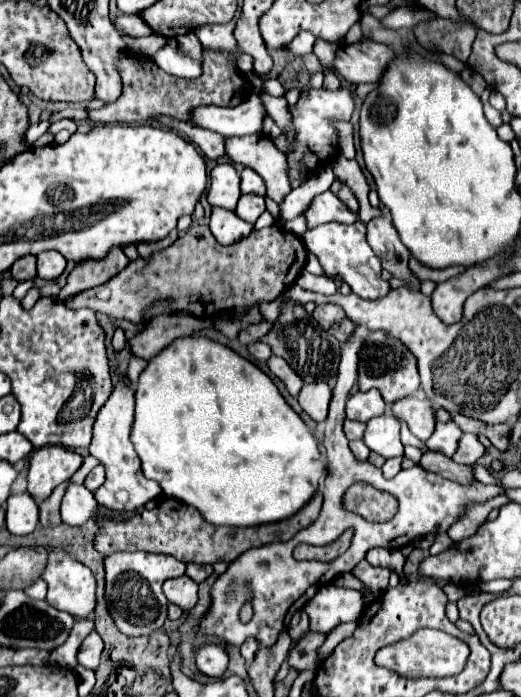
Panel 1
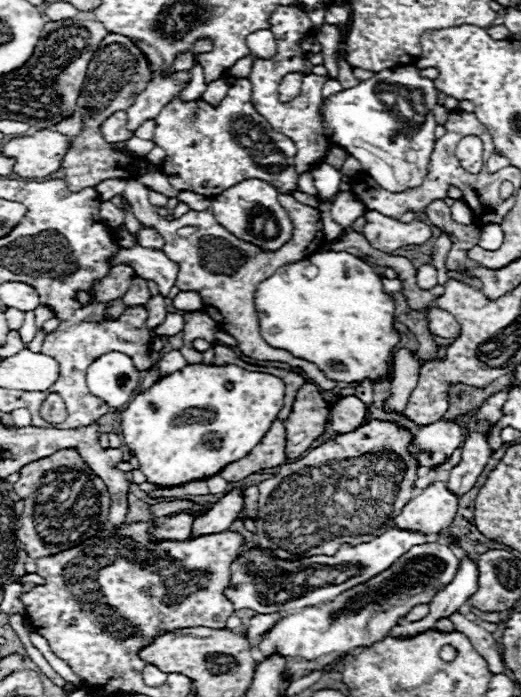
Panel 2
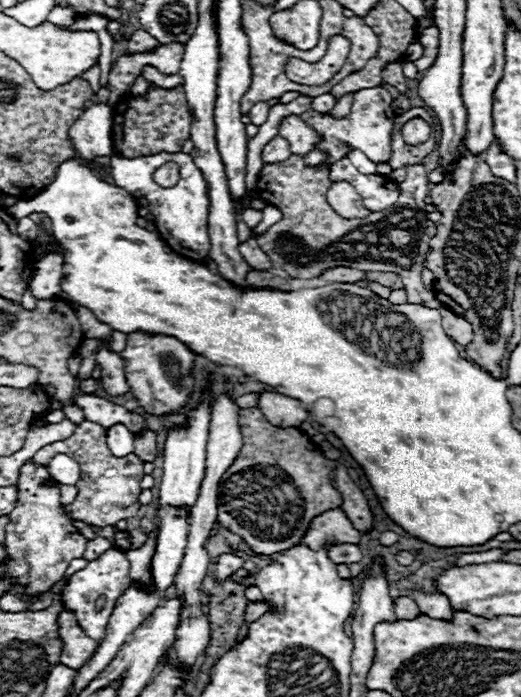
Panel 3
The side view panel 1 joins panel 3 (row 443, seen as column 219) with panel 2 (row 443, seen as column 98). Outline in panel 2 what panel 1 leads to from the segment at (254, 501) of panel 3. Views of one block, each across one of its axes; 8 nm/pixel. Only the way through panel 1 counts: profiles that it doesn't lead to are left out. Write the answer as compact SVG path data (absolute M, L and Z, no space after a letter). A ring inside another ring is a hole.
M304 384L298 392L296 392L296 400L294 400L294 408L288 416L286 424L286 458L300 458L310 446L312 442L324 432L326 422L328 422L328 412L330 412L330 404L322 398L322 392L316 384Z

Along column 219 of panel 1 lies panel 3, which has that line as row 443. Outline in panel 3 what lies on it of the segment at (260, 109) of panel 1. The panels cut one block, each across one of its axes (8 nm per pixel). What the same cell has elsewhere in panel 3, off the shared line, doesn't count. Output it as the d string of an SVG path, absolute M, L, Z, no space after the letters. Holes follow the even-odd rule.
M114 424L108 428L106 444L114 456L126 456L134 450L134 434L124 424Z

